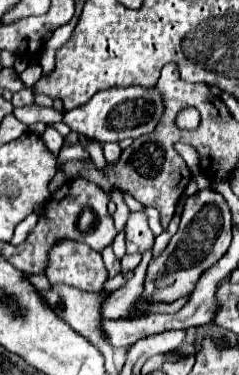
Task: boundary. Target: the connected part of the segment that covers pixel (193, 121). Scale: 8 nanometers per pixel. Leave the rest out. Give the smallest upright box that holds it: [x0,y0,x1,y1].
[175,107,200,130]

